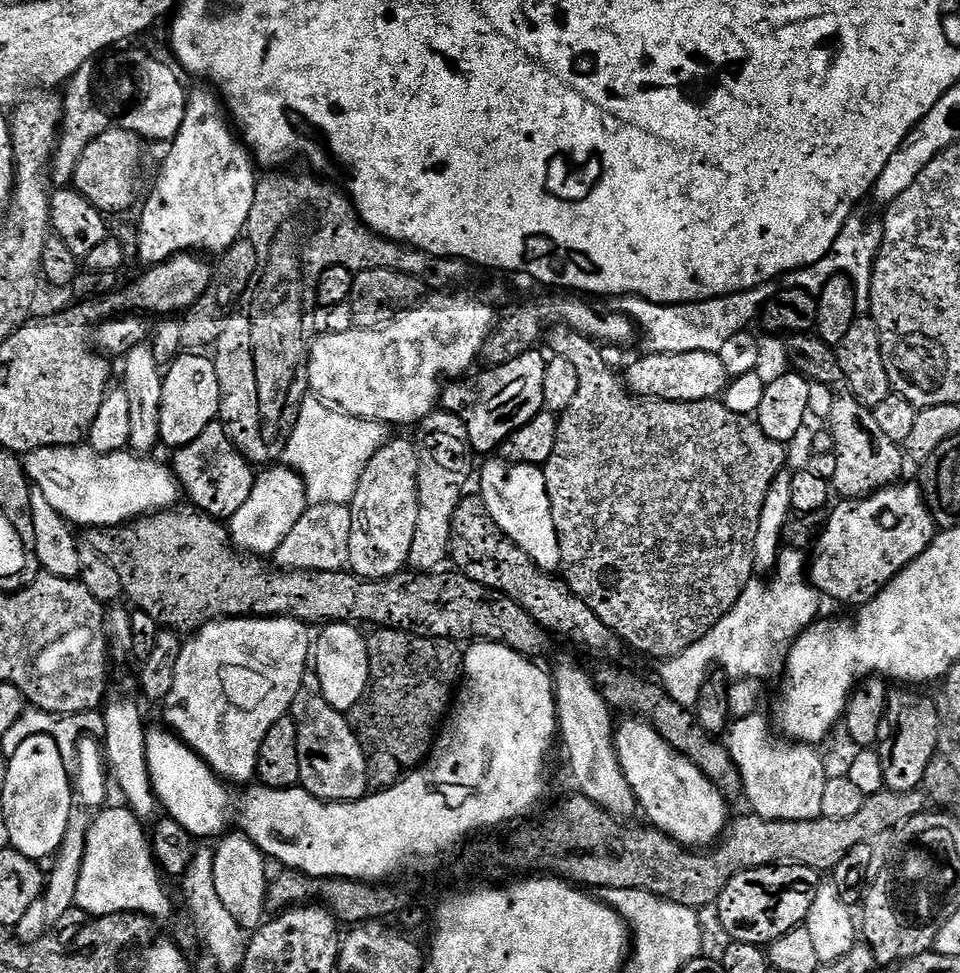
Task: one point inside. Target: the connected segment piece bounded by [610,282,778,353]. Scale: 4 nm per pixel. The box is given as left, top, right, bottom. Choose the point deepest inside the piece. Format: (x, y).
(706, 326)

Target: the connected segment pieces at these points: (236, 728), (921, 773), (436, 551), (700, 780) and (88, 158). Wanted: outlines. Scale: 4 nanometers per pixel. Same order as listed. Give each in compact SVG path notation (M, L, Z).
M277 616L275 618L229 618L227 620L210 621L209 624L200 629L198 634L193 635L185 643L182 650L182 658L178 658L178 666L174 670L174 690L170 690L167 700L163 701L162 704L165 720L163 720L163 723L171 731L175 732L188 747L193 748L215 770L221 780L241 786L240 784L245 783L244 785L247 785L257 779L258 750L262 750L262 738L266 738L266 734L269 732L270 726L274 726L274 722L285 719L291 713L292 703L298 694L298 686L302 686L304 673L309 671L310 653L314 648L314 640L311 635L308 637L308 632L310 632L309 625L304 624L301 620L289 620L287 616Z
M896 686L889 691L888 709L884 715L884 729L882 739L878 744L880 761L882 762L882 778L884 787L889 792L914 792L923 785L926 778L926 766L938 755L936 748L940 744L940 720L942 724L942 712L928 696L923 696L923 691L913 690L908 686Z
M443 410L432 412L421 421L416 445L419 458L419 512L414 542L409 554L409 567L420 574L437 571L451 551L454 512L466 495L466 484L474 474L476 453L465 423Z
M635 718L625 719L625 724L615 729L616 753L634 790L641 813L649 816L651 827L660 829L682 845L700 850L712 846L723 837L730 824L729 801L682 754L678 754L654 731L651 724Z
M123 126L109 127L86 150L82 150L82 158L78 158L78 166L72 175L72 184L76 191L105 214L112 212L128 212L136 204L136 179L140 176L140 163L144 160L145 141L135 132L126 131Z

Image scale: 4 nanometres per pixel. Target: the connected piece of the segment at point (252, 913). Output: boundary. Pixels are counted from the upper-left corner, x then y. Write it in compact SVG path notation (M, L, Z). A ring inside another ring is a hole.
M228 834L219 841L213 858L214 885L222 905L234 916L244 930L255 930L265 923L268 907L266 859L260 847L243 834Z

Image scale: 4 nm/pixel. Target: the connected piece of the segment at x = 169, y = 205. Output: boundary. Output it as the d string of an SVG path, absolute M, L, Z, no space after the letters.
M193 87L188 93L186 122L182 122L182 130L178 130L178 134L167 145L168 157L160 168L156 189L149 194L144 209L143 204L139 209L140 238L136 246L140 250L140 260L144 266L161 264L180 252L223 254L230 245L245 235L247 219L250 218L250 208L254 203L258 183L258 165L248 145L226 119L226 109L219 95L211 87L196 87L200 88Z

